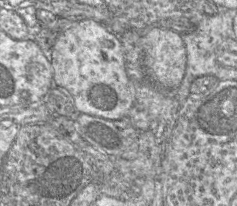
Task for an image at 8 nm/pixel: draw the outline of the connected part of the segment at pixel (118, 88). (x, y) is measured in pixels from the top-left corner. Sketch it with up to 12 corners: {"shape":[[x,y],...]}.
{"shape":[[91,18],[59,34],[53,86],[77,113],[128,119],[120,36]]}

